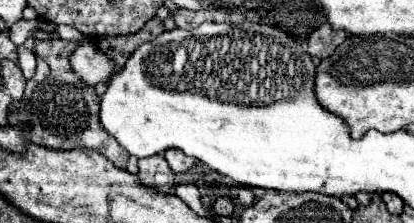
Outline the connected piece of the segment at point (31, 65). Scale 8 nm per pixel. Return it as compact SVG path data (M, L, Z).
M23 45L17 47L17 51L19 51L19 67L21 67L25 79L33 79L33 75L35 75L35 55L29 49L25 49Z

